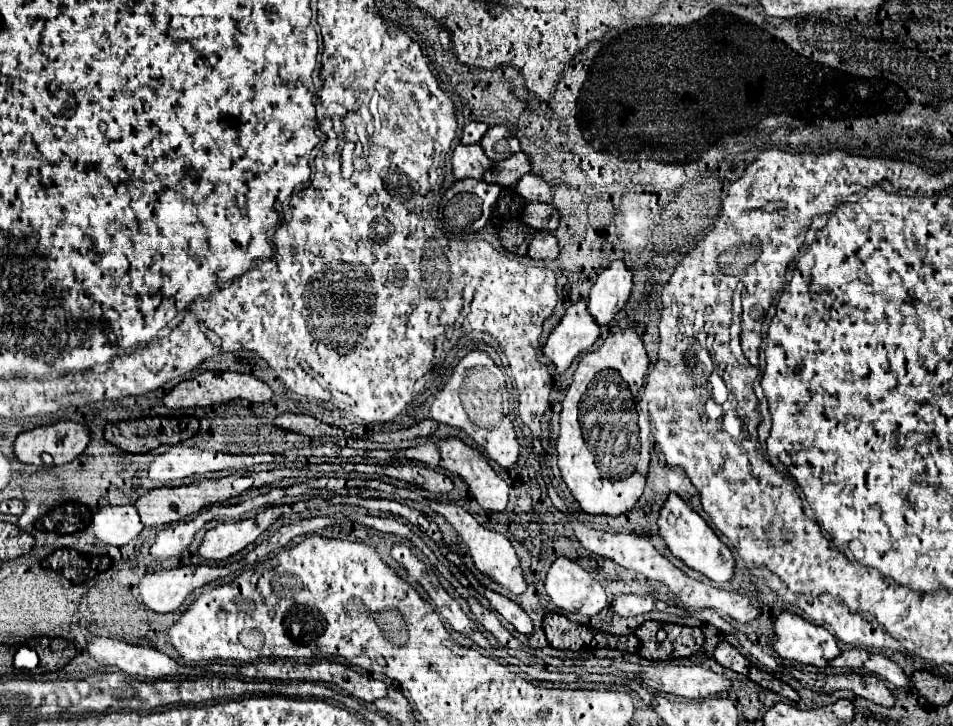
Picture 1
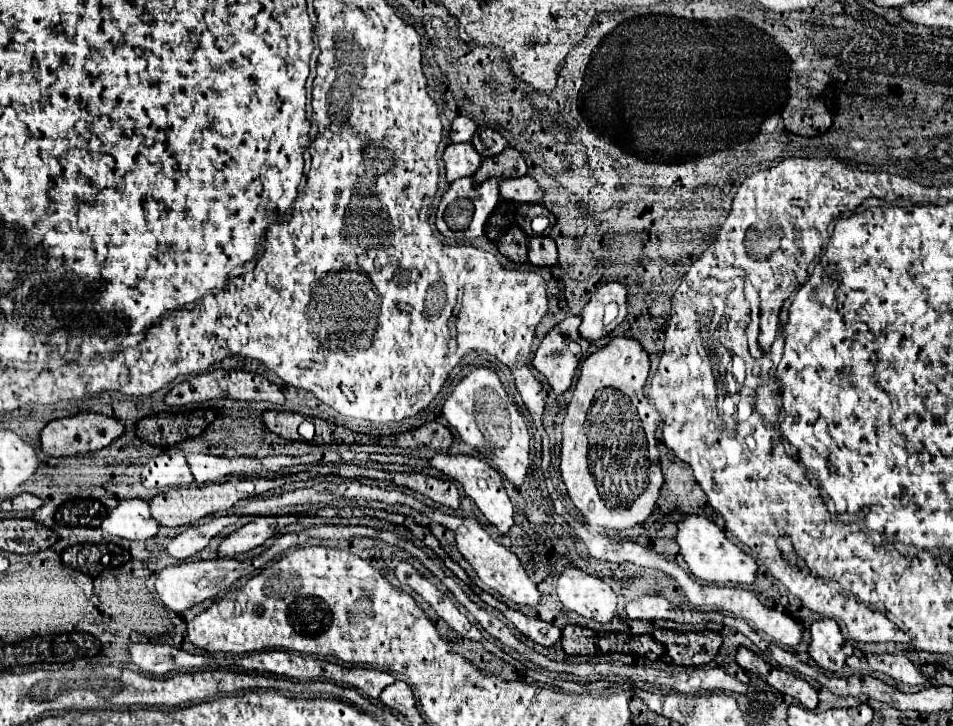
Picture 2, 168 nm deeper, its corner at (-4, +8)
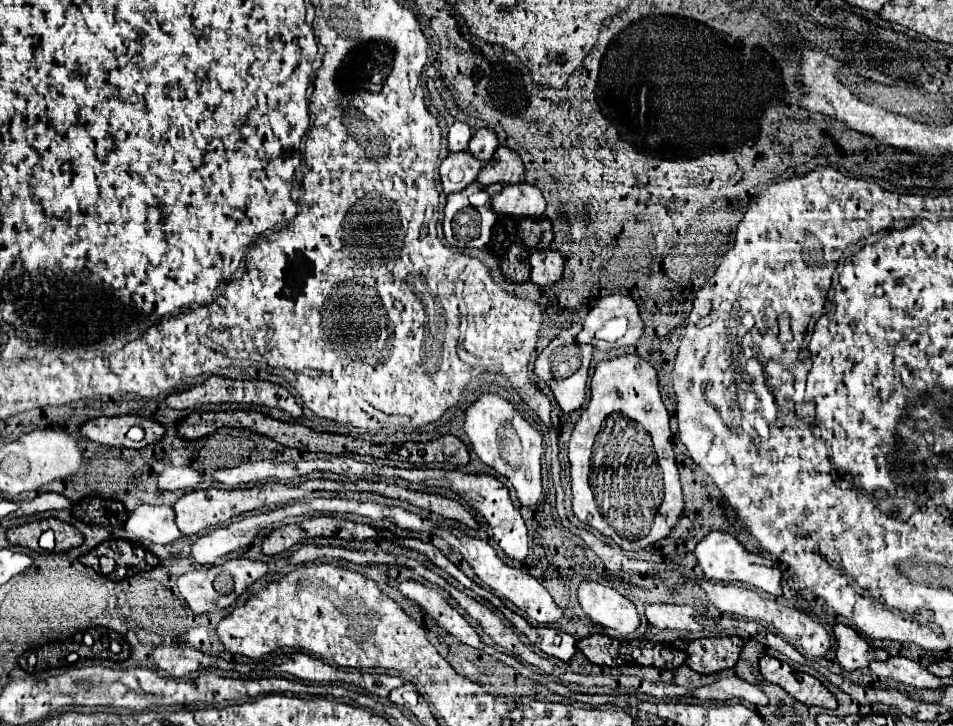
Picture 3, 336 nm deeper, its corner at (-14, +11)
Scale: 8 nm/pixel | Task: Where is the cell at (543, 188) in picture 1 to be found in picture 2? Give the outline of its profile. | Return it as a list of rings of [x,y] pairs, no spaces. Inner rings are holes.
[[[530,175],[510,177],[500,181],[500,197],[512,203],[540,203],[542,189]]]

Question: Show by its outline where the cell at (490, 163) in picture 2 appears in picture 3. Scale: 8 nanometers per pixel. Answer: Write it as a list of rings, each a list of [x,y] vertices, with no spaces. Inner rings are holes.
[[[500,146],[496,154],[484,164],[476,180],[482,186],[490,186],[494,182],[502,182],[502,184],[524,182],[524,162],[516,150]]]

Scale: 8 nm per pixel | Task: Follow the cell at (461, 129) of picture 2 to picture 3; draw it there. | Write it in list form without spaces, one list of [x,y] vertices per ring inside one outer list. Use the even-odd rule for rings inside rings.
[[[454,122],[448,130],[448,150],[460,152],[468,148],[470,138],[472,138],[472,128],[466,122]]]

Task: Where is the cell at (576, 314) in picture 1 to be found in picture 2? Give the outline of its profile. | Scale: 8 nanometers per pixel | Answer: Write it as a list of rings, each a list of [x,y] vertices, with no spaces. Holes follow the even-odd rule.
[[[568,317],[558,323],[540,343],[532,365],[546,377],[552,391],[562,395],[572,385],[578,361],[588,349],[588,341],[578,335],[580,317]]]

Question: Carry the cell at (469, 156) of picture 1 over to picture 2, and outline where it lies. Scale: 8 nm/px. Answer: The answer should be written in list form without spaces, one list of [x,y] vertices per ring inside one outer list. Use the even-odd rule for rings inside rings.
[[[452,143],[446,147],[442,161],[446,169],[446,181],[452,183],[462,177],[472,177],[480,167],[482,157],[474,151],[472,143]]]

